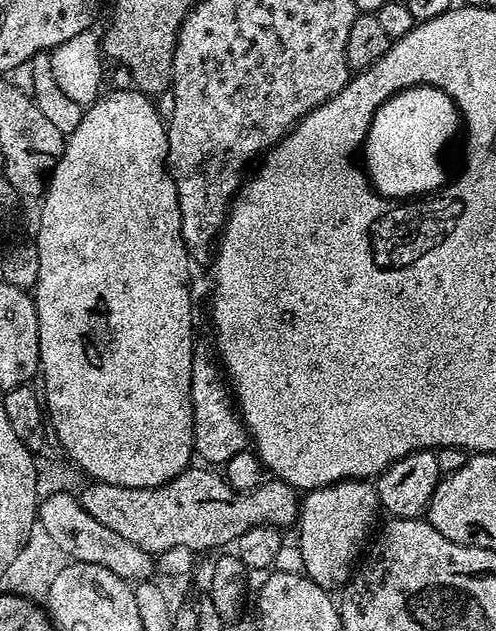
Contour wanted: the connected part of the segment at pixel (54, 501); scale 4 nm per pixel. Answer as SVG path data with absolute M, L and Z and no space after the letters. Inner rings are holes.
M65 490L43 498L38 504L37 522L73 562L101 565L129 583L143 582L153 576L156 565L153 556L137 548L132 541L118 536L112 529L105 528L84 509L73 492Z

